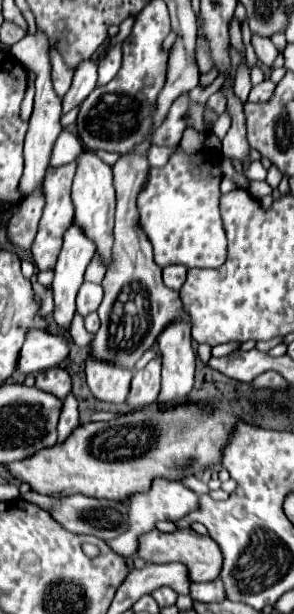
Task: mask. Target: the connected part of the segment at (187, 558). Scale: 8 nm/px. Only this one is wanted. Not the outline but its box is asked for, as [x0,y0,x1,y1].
[138,529,222,583]

